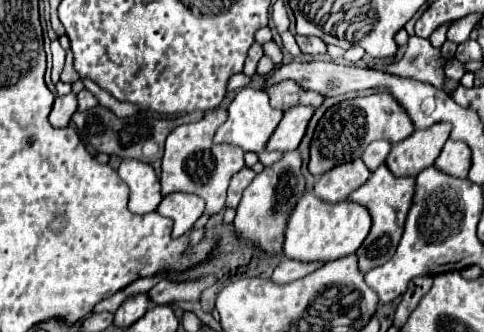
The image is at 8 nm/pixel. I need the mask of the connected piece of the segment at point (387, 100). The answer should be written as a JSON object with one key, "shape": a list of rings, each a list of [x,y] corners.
{"shape":[[[373,93],[367,97],[355,97],[345,99],[321,117],[313,141],[311,141],[311,161],[309,171],[311,175],[323,175],[325,171],[333,169],[335,165],[347,163],[351,159],[361,157],[365,147],[371,141],[387,139],[389,143],[399,143],[401,139],[407,139],[413,133],[413,121],[409,119],[407,111],[395,101],[391,93]]]}

